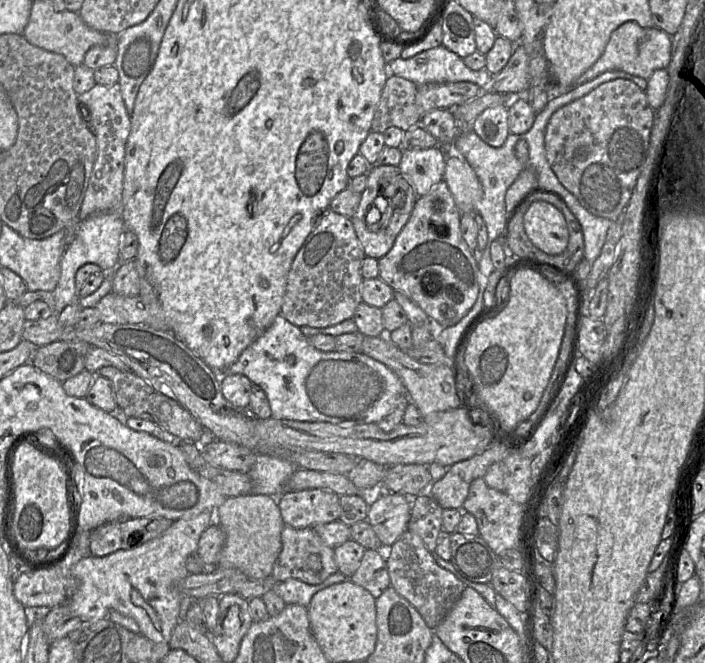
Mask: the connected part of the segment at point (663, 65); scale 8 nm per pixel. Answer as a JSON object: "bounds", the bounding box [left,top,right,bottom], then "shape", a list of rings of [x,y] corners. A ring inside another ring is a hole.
{"bounds":[572,21,672,87],"shape":[[[628,21],[614,30],[601,57],[572,85],[579,87],[606,71],[624,71],[628,74],[649,79],[658,69],[667,69],[671,60],[672,38],[658,27],[644,28],[637,22]]]}

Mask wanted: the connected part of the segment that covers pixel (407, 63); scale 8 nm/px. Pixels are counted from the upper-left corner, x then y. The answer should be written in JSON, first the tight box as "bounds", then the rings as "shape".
{"bounds":[388,45,493,92],"shape":[[[443,45],[422,51],[409,59],[401,57],[388,63],[396,76],[412,81],[416,85],[428,83],[472,82],[477,84],[482,92],[493,91],[493,75],[486,69],[474,71],[468,68],[463,58]]]}

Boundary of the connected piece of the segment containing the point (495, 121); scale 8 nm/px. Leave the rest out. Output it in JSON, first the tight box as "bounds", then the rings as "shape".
{"bounds":[471,105,510,147],"shape":[[[507,105],[487,108],[471,123],[471,129],[489,146],[501,147],[510,133]]]}

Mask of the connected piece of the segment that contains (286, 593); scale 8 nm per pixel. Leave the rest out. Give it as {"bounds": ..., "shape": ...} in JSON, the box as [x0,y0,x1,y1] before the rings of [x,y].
{"bounds":[273,571,349,607],"shape":[[[337,571],[318,585],[306,584],[298,579],[287,579],[274,585],[273,590],[284,600],[286,605],[301,605],[308,607],[312,597],[319,591],[333,584],[349,580]]]}

